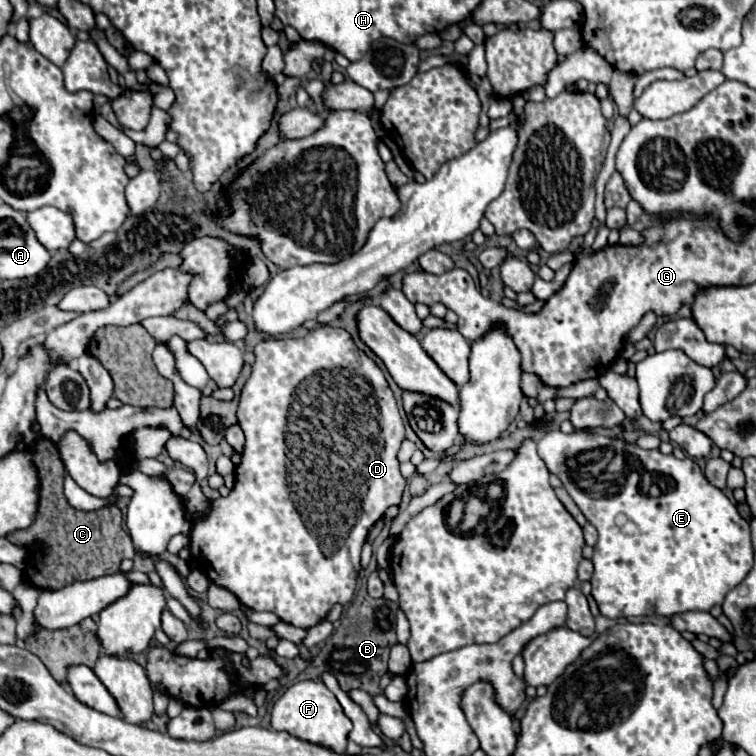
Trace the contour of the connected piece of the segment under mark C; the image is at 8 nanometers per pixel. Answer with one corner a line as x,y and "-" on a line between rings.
38,437
36,443
28,447
32,463
38,469
38,513
28,529
12,531
6,539
18,547
28,549
24,577
30,585
50,591
66,587
72,581
90,581
102,575
112,575
120,571
120,561
124,557
134,557
134,549
128,533
122,527
120,509
106,507
96,513
82,513
62,499
64,465
60,461
56,445
46,445
46,437

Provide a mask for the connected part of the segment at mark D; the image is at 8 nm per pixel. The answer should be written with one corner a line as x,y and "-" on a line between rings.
316,327
306,333
306,337
294,337
294,339
266,339
256,345
254,349
256,361
252,365
252,375
246,381
240,397
238,407
238,423
246,435
246,445
242,451
240,465
236,467
236,483
228,497
208,499
208,511
200,513
192,521
192,535
190,535
190,555
194,559
194,565
216,585
232,591
238,601
254,611
270,611
278,615
284,623
290,623
294,627
310,629
318,625
334,603
348,603
352,599
356,577
360,567
360,549
366,541
368,529
384,515
384,511
392,505
400,503
402,491
406,487
406,479
400,475
398,469
398,449
404,439
404,425
402,417
396,405
396,399
384,379
384,373
380,367
366,357
358,347
352,343
350,335
344,329
336,327

